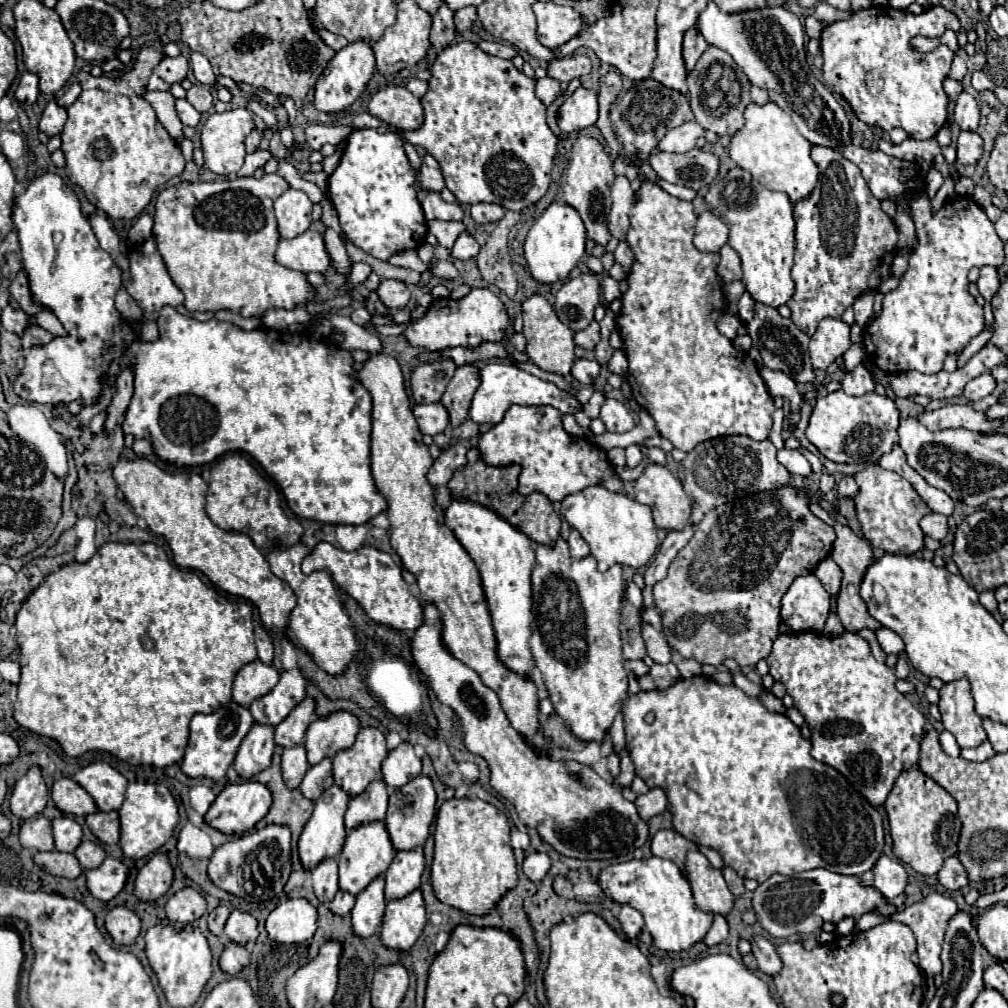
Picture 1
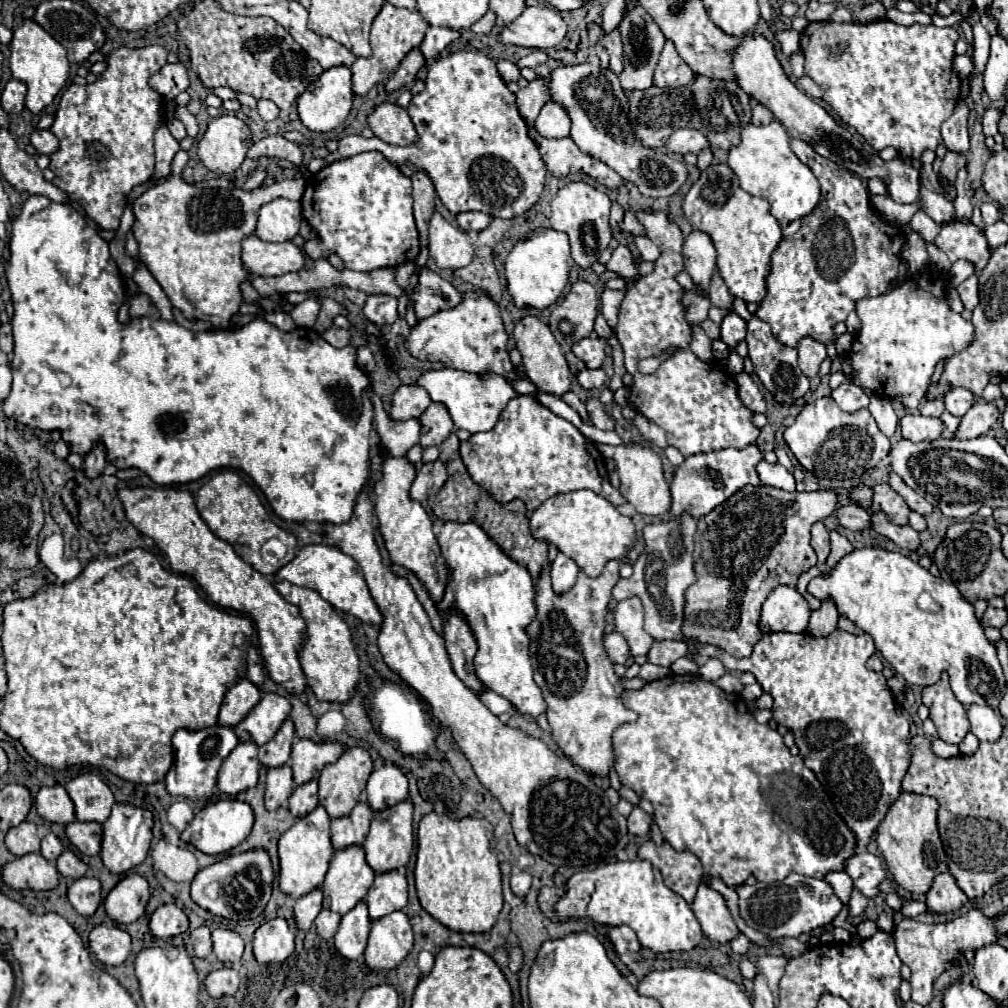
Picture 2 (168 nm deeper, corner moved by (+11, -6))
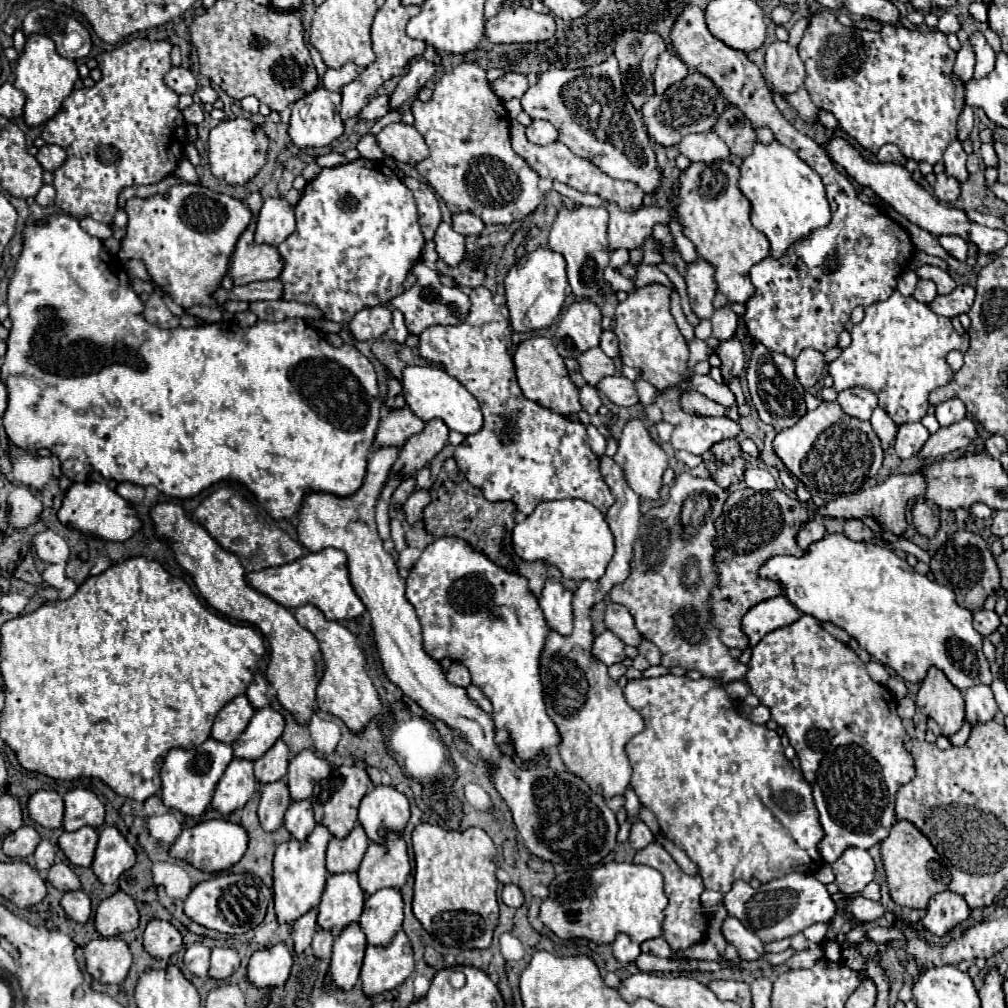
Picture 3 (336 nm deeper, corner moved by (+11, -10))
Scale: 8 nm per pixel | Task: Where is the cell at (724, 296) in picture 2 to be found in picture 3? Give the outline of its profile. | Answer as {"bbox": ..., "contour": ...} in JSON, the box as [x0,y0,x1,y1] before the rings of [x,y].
{"bbox":[711,305,737,339],"contour":[[[723,305],[721,309],[717,309],[711,317],[713,323],[713,337],[717,339],[729,339],[735,335],[737,329],[737,315],[733,313],[733,309],[729,305]]]}

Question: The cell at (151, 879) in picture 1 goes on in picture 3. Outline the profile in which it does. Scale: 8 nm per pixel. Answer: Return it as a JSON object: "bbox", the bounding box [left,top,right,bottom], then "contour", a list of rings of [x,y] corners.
{"bbox":[95,891,139,937],"contour":[[[125,891],[103,899],[95,913],[95,927],[103,937],[115,937],[119,933],[133,931],[139,925],[139,911],[135,899]]]}

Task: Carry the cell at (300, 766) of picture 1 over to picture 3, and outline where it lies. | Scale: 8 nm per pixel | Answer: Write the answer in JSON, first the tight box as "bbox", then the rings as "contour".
{"bbox":[259,779,291,831],"contour":[[[285,779],[263,785],[259,801],[259,821],[265,831],[275,831],[283,823],[283,815],[291,805],[291,795]]]}

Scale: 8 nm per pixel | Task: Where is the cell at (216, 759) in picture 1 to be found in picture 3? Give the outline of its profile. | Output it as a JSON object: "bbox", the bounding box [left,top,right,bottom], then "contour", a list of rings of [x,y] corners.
{"bbox":[161,737,233,817],"contour":[[[209,737],[205,743],[193,749],[179,749],[179,747],[171,749],[161,767],[161,781],[163,781],[161,801],[171,809],[179,809],[183,815],[199,817],[211,803],[215,785],[223,775],[223,771],[227,769],[227,765],[231,763],[231,759],[233,759],[231,745],[219,743],[213,737]]]}

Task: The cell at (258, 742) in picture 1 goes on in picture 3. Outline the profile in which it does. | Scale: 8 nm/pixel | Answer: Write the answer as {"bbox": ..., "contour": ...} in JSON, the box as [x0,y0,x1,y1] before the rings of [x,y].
{"bbox":[211,759,257,815],"contour":[[[233,759],[223,773],[223,779],[219,779],[215,787],[215,795],[211,805],[223,813],[229,815],[237,809],[241,809],[255,793],[257,781],[253,775],[253,761],[247,759]]]}

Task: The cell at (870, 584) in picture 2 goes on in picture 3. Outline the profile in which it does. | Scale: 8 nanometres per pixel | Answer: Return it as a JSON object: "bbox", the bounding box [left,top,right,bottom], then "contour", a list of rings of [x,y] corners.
{"bbox":[759,533,993,691],"contour":[[[833,533],[813,543],[803,557],[771,557],[759,569],[759,575],[767,579],[779,579],[783,583],[783,595],[801,613],[813,615],[819,621],[831,621],[845,629],[859,641],[863,649],[869,651],[873,659],[893,667],[907,683],[921,683],[931,667],[941,669],[959,691],[967,691],[967,687],[975,687],[979,683],[993,683],[993,673],[983,653],[983,637],[971,625],[971,611],[957,605],[955,593],[949,587],[919,575],[913,567],[907,565],[905,559],[885,545],[855,543],[845,535]]]}

